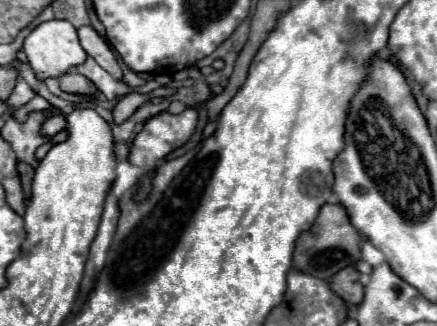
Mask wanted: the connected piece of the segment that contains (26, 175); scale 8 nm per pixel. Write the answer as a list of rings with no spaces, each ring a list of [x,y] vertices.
[[[20,162],[20,164],[18,164],[18,174],[20,174],[20,180],[22,180],[24,194],[26,194],[26,198],[28,198],[30,192],[32,192],[32,176],[34,176],[34,168],[28,166],[28,164],[24,164],[24,162]]]

